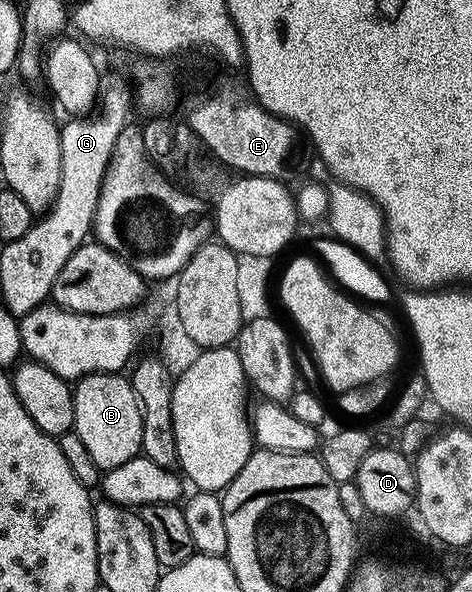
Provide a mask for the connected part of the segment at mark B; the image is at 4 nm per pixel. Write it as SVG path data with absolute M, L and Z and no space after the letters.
M98 373L81 377L73 387L73 404L73 431L79 441L83 441L87 453L91 453L91 461L95 461L102 472L115 469L123 465L123 461L131 461L141 454L143 417L133 392L133 384L124 374Z

